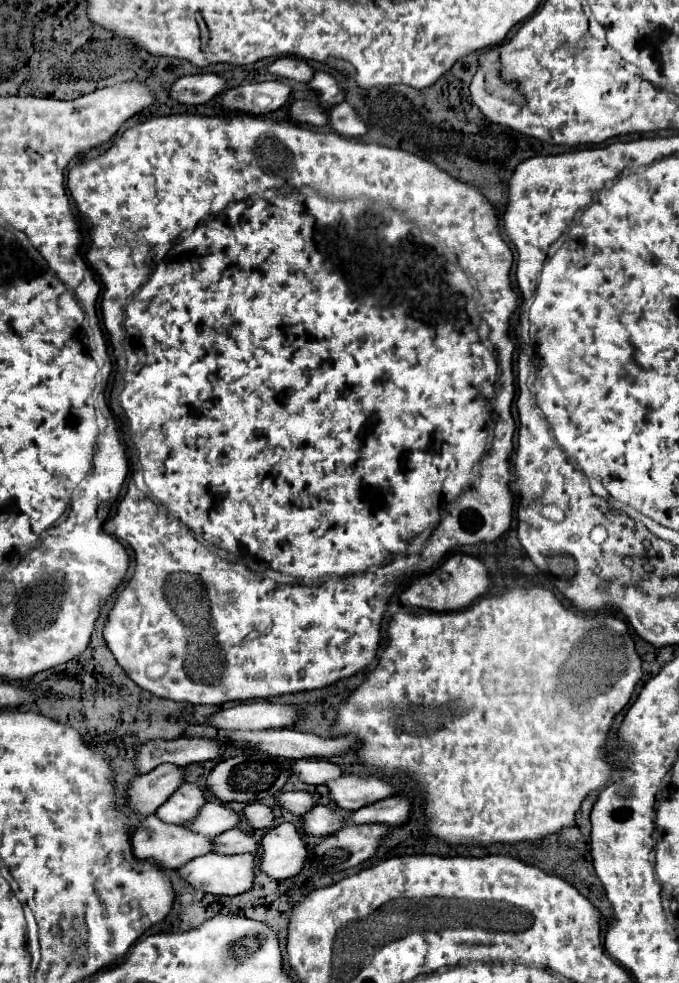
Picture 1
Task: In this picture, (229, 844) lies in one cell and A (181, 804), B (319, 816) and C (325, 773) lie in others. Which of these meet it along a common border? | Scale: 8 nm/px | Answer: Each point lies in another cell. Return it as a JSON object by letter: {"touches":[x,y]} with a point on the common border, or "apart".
{"A":"apart","B":"apart","C":"apart"}

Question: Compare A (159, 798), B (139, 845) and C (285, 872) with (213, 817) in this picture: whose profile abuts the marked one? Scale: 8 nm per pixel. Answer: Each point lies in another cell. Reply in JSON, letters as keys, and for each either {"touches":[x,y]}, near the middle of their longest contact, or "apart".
{"A":"apart","B":{"touches":[196,832]},"C":"apart"}

